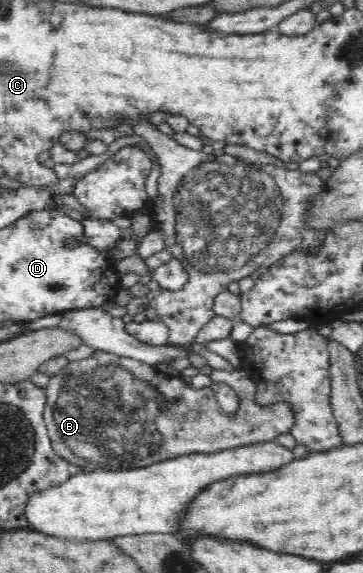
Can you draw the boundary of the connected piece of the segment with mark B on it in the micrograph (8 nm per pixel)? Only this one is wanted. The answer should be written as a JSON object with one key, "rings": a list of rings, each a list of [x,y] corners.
{"rings":[[[85,343],[64,355],[70,363],[62,371],[53,377],[37,372],[29,380],[46,390],[44,422],[48,427],[52,449],[59,457],[78,464],[85,472],[97,469],[123,471],[126,468],[147,467],[180,455],[212,454],[244,445],[272,442],[278,435],[289,433],[295,423],[292,405],[284,401],[267,406],[258,404],[251,379],[241,369],[218,371],[213,375],[214,381],[227,383],[239,396],[240,404],[233,416],[221,410],[215,391],[209,386],[191,388],[189,384],[183,385],[180,376],[157,373],[153,366],[141,361],[94,350]]]}

